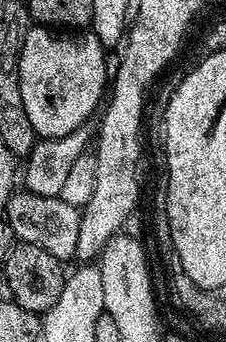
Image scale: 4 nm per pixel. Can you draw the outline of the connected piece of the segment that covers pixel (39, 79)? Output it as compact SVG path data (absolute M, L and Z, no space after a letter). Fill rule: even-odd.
M38 24L30 27L27 39L23 39L23 51L19 55L19 91L23 91L23 107L38 138L71 135L71 131L90 120L89 116L93 112L98 112L107 93L106 54L106 46L92 31L54 31Z

